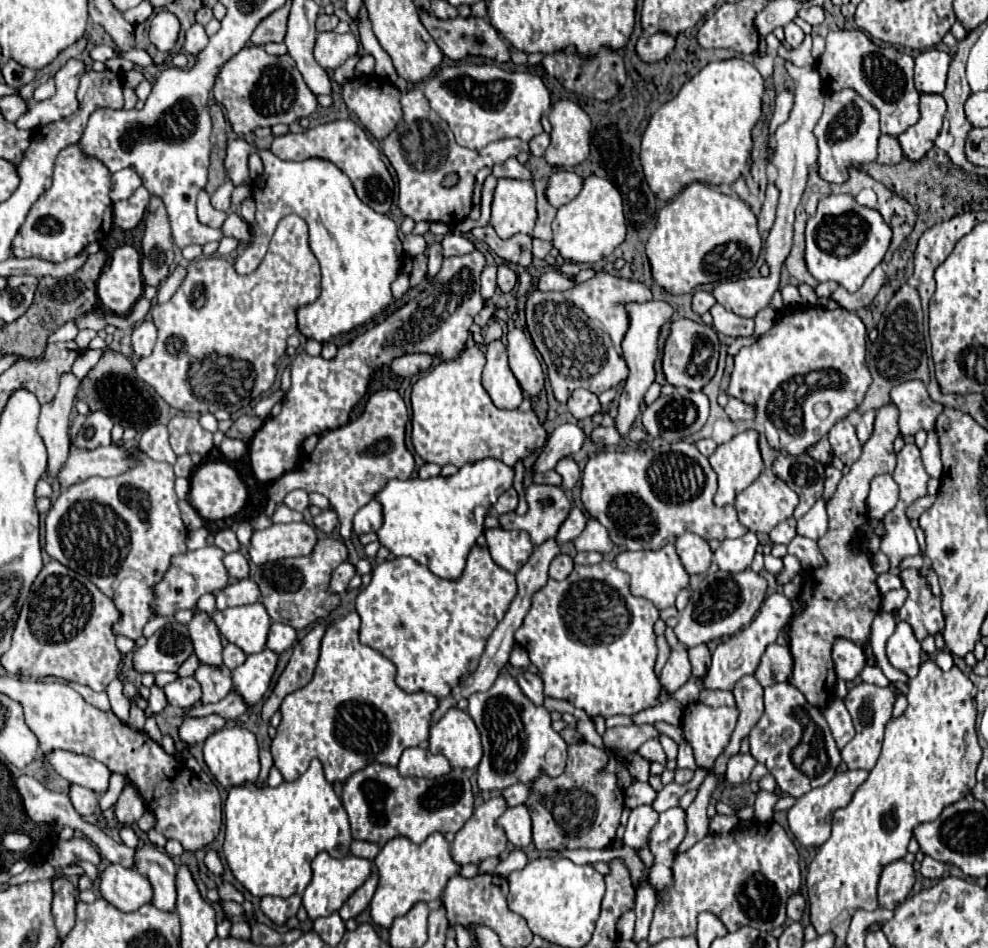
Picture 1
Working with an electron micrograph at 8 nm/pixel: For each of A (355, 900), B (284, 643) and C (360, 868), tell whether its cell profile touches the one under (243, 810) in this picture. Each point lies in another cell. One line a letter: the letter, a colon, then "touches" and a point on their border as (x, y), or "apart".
A: apart
B: apart
C: touches (312, 861)

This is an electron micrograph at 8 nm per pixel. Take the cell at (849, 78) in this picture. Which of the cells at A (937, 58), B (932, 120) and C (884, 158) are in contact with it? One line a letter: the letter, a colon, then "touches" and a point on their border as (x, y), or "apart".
A: touches (913, 79)
B: touches (915, 122)
C: touches (889, 135)

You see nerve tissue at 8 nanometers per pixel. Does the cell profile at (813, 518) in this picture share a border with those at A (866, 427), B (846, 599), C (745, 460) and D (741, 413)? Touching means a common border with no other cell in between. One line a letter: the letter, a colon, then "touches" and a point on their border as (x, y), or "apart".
A: apart
B: touches (827, 523)
C: apart
D: apart

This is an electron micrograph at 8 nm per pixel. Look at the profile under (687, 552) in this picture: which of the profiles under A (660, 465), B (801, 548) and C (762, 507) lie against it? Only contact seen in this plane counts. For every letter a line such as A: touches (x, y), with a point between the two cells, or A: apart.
A: touches (692, 532)
B: apart
C: apart

